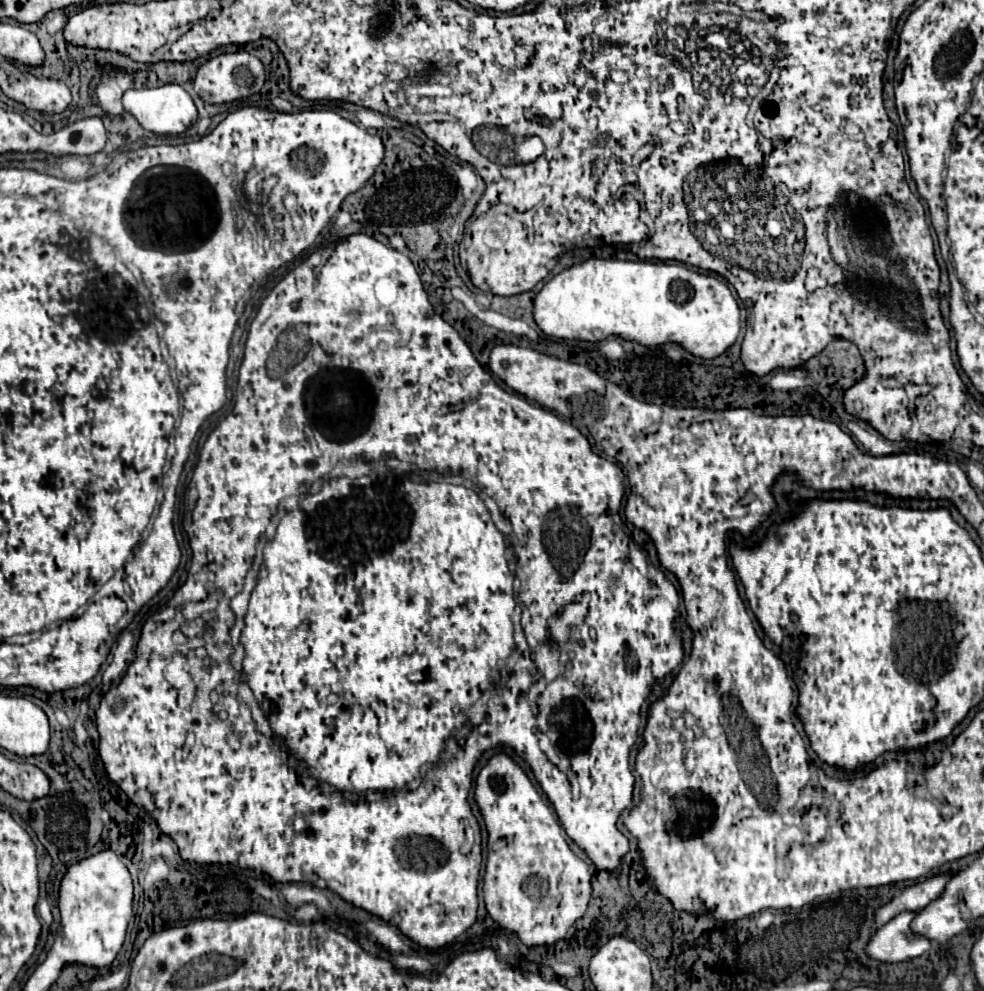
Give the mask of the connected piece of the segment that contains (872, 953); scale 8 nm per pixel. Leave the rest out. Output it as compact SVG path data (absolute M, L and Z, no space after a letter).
M902 912L884 924L864 946L866 956L878 962L902 962L924 954L932 944L910 932L912 916L912 912Z

